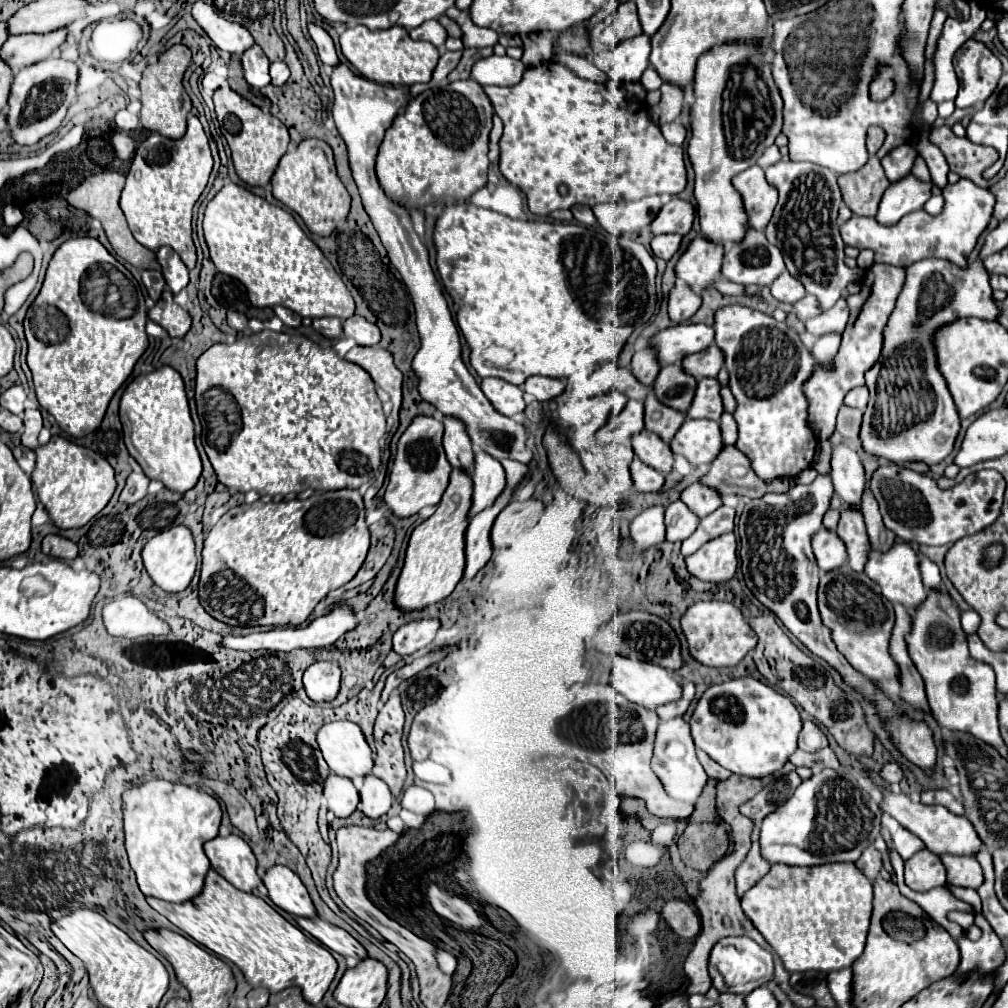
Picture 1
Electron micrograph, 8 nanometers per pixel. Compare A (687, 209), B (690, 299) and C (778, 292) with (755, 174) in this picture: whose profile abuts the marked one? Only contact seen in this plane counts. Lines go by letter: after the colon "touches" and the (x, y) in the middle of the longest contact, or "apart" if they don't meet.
A: apart
B: apart
C: apart

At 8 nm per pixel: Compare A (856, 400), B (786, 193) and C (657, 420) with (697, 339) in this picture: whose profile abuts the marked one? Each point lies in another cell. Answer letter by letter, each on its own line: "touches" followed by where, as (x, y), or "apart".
A: apart
B: apart
C: apart

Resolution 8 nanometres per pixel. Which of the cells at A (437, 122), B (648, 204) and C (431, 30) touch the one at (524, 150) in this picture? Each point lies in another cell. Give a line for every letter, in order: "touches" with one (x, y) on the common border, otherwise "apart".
A: touches (489, 99)
B: touches (627, 200)
C: apart

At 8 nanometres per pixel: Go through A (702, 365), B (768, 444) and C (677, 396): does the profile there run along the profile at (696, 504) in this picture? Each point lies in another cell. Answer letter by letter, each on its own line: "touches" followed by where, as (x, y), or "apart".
A: apart
B: apart
C: apart

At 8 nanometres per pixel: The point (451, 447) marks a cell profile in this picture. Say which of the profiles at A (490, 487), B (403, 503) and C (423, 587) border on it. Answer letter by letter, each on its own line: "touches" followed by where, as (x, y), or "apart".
A: touches (473, 460)
B: touches (442, 443)
C: touches (463, 469)

